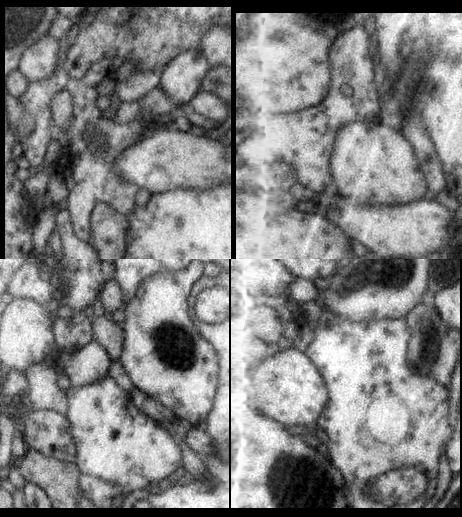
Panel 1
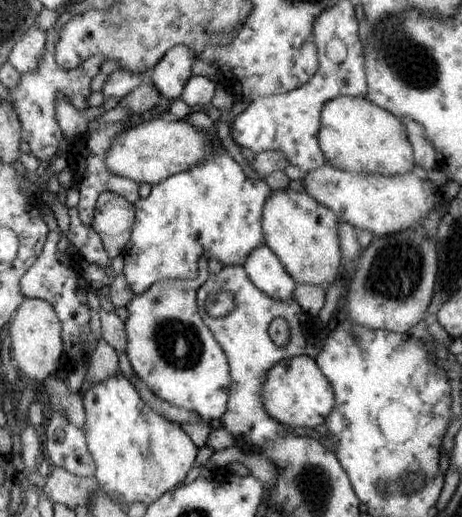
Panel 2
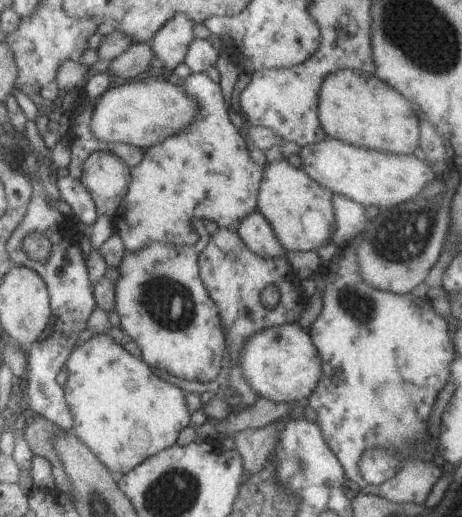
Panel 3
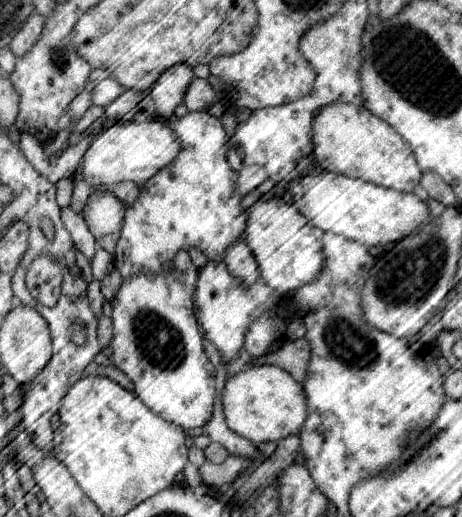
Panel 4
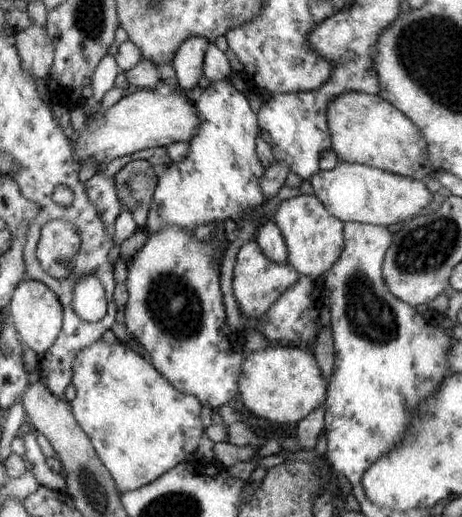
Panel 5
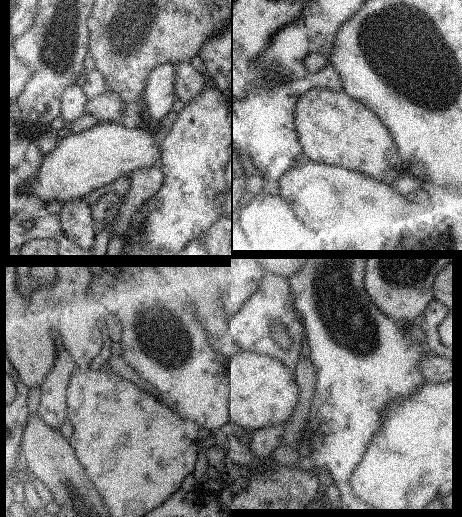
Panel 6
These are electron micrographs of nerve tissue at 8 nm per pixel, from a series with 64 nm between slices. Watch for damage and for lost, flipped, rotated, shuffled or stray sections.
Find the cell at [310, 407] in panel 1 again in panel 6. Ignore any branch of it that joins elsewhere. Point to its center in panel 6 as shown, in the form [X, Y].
[254, 392]

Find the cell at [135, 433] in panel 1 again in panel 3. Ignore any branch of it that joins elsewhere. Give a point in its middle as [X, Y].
[127, 414]

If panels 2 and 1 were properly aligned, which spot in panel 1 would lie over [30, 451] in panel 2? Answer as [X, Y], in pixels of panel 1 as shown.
[4, 434]

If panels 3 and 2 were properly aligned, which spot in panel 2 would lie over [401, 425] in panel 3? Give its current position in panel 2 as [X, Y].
[404, 447]

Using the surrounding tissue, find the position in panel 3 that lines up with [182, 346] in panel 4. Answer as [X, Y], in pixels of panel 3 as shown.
[189, 303]

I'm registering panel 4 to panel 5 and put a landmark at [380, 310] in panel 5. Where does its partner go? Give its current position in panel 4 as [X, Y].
[360, 338]

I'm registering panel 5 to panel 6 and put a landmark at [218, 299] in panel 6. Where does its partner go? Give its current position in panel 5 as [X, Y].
[232, 273]

